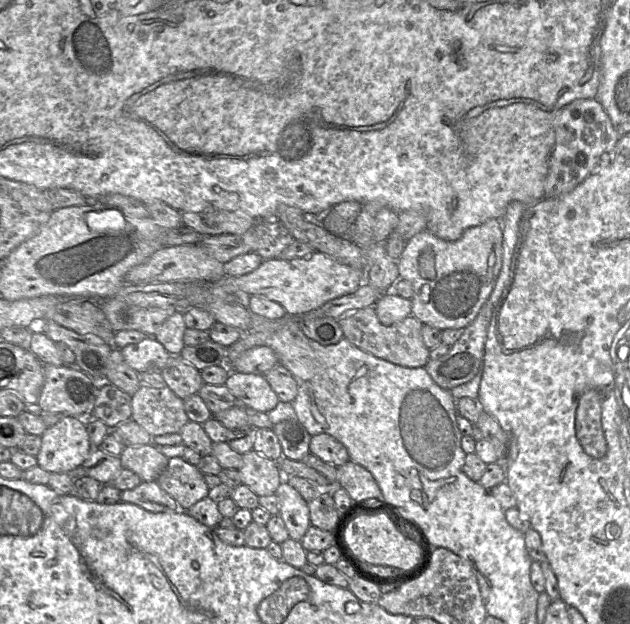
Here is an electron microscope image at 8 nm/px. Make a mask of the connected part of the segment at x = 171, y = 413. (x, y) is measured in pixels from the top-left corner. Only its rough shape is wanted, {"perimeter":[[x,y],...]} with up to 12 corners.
{"perimeter":[[141,385],[131,419],[151,437],[180,433],[184,400],[169,387]]}

